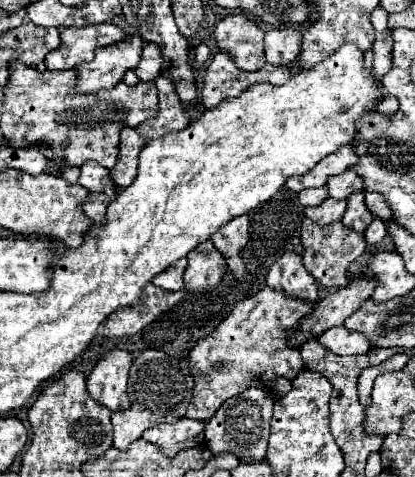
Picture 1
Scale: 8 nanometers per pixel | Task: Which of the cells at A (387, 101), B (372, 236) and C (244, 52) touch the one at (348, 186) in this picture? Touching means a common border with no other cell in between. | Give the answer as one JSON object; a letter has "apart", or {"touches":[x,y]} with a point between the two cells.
{"A":"apart","B":"apart","C":"apart"}

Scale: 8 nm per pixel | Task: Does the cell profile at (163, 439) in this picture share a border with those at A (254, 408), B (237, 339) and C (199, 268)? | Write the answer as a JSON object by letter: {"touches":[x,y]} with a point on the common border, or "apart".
{"A":{"touches":[203,432]},"B":{"touches":[194,419]},"C":"apart"}

